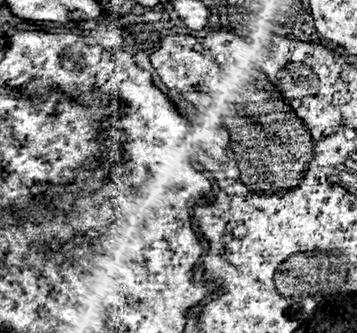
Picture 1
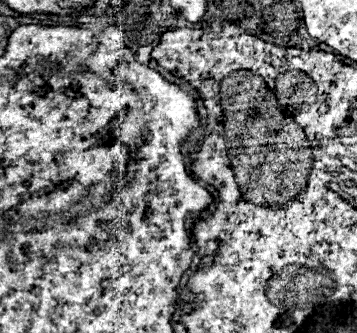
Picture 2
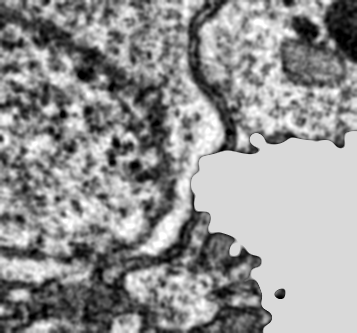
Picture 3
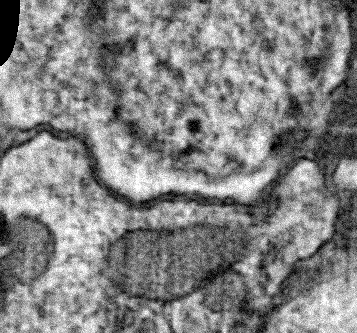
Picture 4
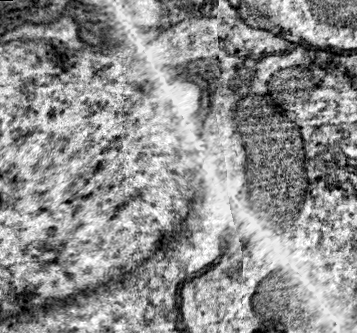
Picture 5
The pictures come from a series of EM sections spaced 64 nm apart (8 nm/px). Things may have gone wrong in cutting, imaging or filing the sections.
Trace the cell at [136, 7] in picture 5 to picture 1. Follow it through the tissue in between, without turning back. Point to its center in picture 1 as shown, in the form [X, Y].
[194, 14]

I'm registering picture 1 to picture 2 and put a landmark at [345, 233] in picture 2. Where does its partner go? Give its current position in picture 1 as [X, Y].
[349, 226]

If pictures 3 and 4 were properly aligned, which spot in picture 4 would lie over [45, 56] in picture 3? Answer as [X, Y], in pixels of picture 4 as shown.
[127, 3]

